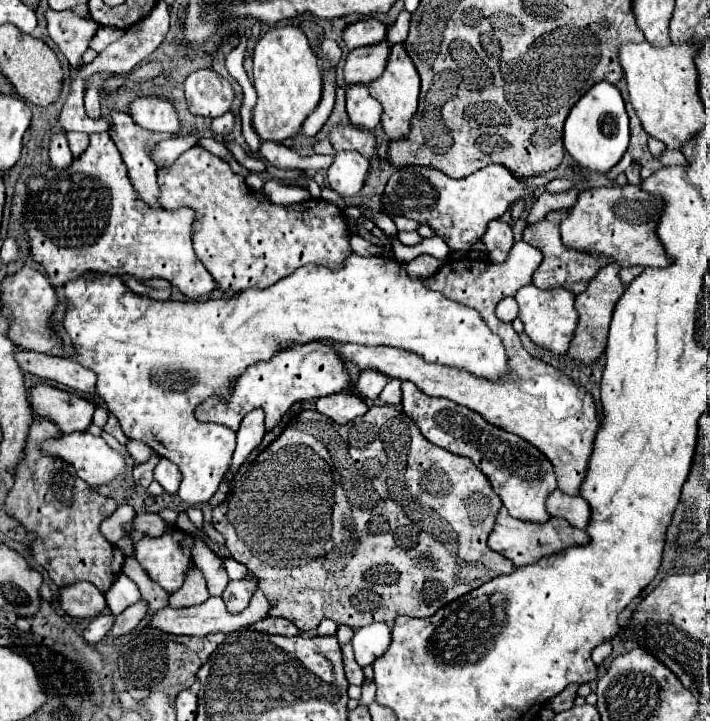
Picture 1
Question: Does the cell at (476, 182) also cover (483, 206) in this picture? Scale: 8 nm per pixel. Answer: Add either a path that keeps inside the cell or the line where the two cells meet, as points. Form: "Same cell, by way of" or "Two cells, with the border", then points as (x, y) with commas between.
Same cell, by way of (482, 194)

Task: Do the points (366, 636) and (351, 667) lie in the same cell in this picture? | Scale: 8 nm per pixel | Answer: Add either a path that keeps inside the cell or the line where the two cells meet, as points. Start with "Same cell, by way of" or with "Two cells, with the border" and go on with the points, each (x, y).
Two cells, with the border (350, 642), (352, 643), (355, 661), (357, 661), (357, 663), (362, 668)

